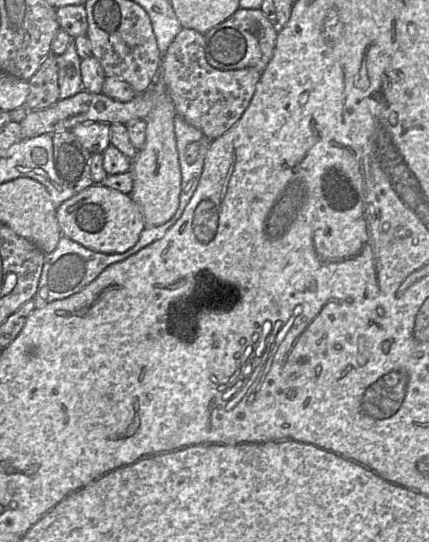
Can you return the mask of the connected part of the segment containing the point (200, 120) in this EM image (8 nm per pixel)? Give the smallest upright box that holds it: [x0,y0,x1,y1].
[160,28,262,140]

